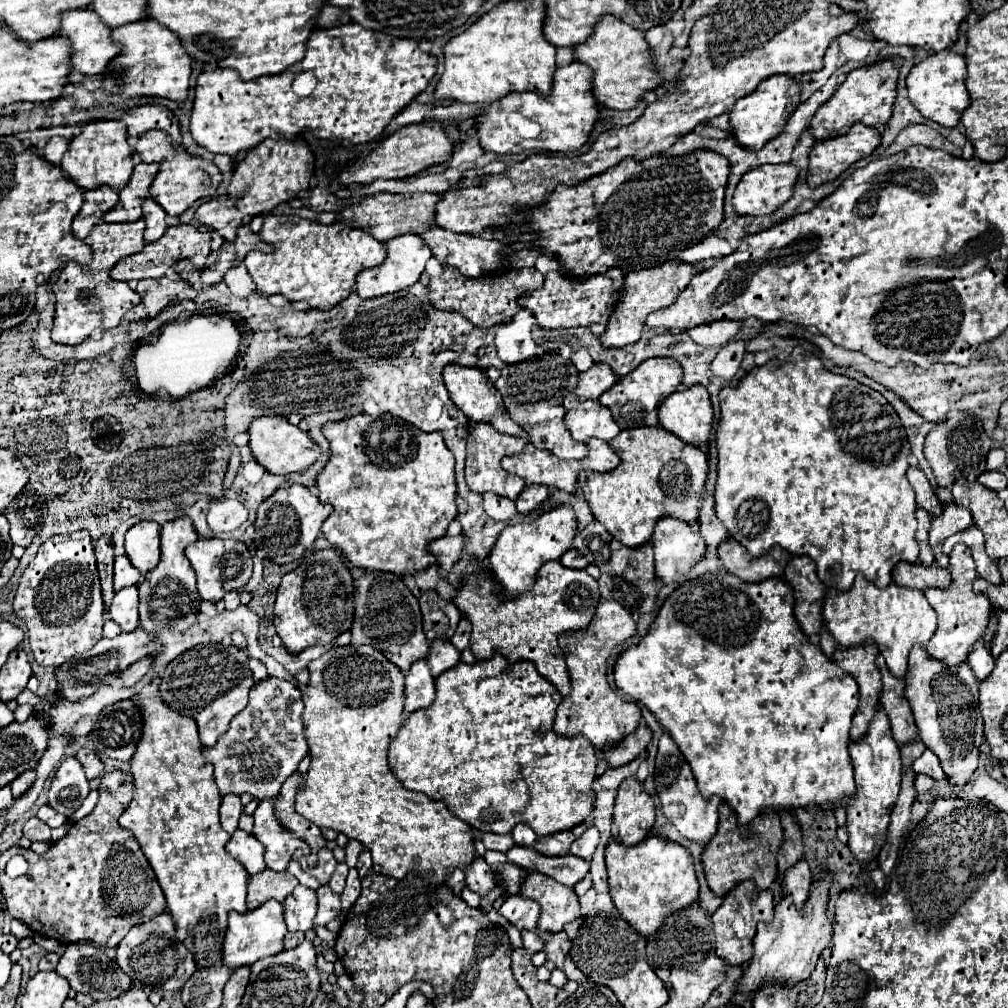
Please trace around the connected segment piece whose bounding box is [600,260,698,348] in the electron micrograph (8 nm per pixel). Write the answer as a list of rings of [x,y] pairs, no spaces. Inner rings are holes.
[[[674,260],[674,262],[666,262],[662,266],[656,266],[656,268],[644,268],[644,270],[626,274],[618,306],[610,314],[606,332],[600,336],[602,346],[604,348],[624,348],[624,346],[636,344],[640,340],[640,334],[644,330],[644,322],[646,322],[648,314],[670,306],[674,302],[674,298],[688,286],[690,278],[696,272],[698,272],[698,266]]]

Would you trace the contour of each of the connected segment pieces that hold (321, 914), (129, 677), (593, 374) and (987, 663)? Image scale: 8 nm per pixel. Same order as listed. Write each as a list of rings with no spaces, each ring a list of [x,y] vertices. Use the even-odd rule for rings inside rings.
[[[320,886],[316,890],[318,896],[318,914],[316,914],[316,924],[324,926],[328,920],[336,918],[340,914],[340,896],[330,890],[330,886]]]
[[[142,658],[142,660],[134,662],[128,670],[124,670],[124,672],[120,674],[120,682],[122,682],[122,686],[130,688],[130,686],[138,684],[138,682],[144,678],[144,674],[148,672],[150,664],[152,664],[152,662],[150,662],[150,658]]]
[[[594,364],[590,370],[578,374],[578,386],[564,394],[563,403],[578,400],[598,400],[616,382],[616,376],[608,364]]]
[[[984,642],[974,644],[974,650],[970,650],[968,654],[968,666],[974,670],[974,674],[978,676],[978,680],[982,682],[994,668],[994,658],[990,654],[990,648]]]

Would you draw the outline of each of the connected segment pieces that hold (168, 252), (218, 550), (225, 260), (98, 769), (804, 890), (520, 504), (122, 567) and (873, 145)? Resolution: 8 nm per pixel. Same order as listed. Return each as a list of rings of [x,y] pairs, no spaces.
[[[176,224],[176,226],[170,226],[166,230],[166,234],[152,242],[152,244],[146,244],[142,252],[138,254],[132,254],[130,258],[122,258],[122,262],[118,262],[112,270],[110,270],[110,278],[114,280],[142,280],[142,278],[162,278],[164,272],[174,266],[178,260],[182,258],[188,258],[192,260],[194,264],[202,264],[210,254],[210,232],[206,230],[200,230],[200,228],[194,228],[194,226],[184,226],[184,224]]]
[[[200,538],[186,548],[186,558],[196,570],[196,578],[198,578],[196,586],[198,586],[200,598],[214,604],[222,600],[226,592],[242,590],[252,576],[252,558],[246,544],[240,540],[218,540],[218,538],[202,540]]]
[[[224,242],[222,248],[210,256],[208,266],[204,266],[200,274],[192,272],[192,274],[186,274],[184,278],[190,284],[206,284],[206,286],[218,284],[218,282],[222,282],[222,276],[226,274],[226,270],[234,268],[236,264],[240,264],[244,260],[248,250],[270,252],[264,242],[258,242],[256,246],[246,246],[246,244],[238,244],[238,242]]]
[[[82,748],[82,750],[76,754],[76,758],[78,758],[78,762],[82,764],[82,768],[84,768],[88,780],[94,780],[94,778],[98,778],[98,776],[102,774],[104,764],[102,764],[102,760],[100,760],[92,750]]]
[[[800,860],[798,866],[792,866],[790,870],[786,870],[786,878],[782,878],[782,890],[788,892],[794,898],[794,904],[800,908],[808,898],[810,884],[812,884],[812,872],[806,860]]]
[[[524,486],[522,494],[516,498],[516,508],[520,514],[530,514],[540,502],[548,498],[548,488],[546,486]]]
[[[116,556],[114,562],[114,590],[122,590],[126,586],[136,586],[140,584],[140,572],[130,564],[126,556]]]
[[[854,124],[844,136],[818,142],[810,152],[808,186],[816,188],[836,180],[854,162],[868,158],[878,146],[880,132],[864,124]]]

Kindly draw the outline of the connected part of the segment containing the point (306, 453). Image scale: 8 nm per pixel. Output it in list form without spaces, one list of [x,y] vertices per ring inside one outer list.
[[[264,416],[264,418],[250,422],[248,434],[250,434],[248,446],[250,446],[256,462],[272,474],[304,472],[320,456],[318,444],[306,432],[302,432],[298,426],[288,424],[288,420],[282,418],[282,416]]]

